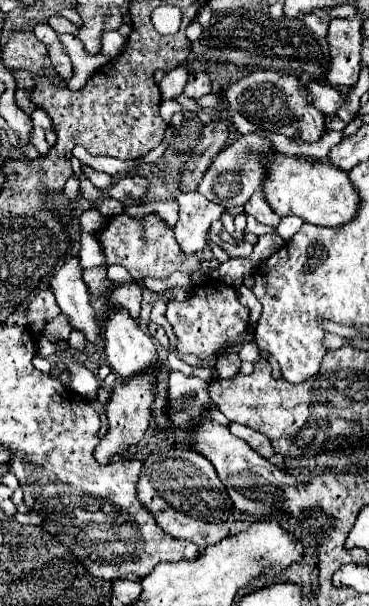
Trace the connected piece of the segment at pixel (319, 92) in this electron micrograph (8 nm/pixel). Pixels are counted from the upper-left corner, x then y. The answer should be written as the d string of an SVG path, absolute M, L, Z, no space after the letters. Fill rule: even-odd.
M310 82L308 84L308 92L310 92L310 102L322 112L322 114L336 114L336 110L344 104L344 96L334 90L332 86L324 86L320 82Z

